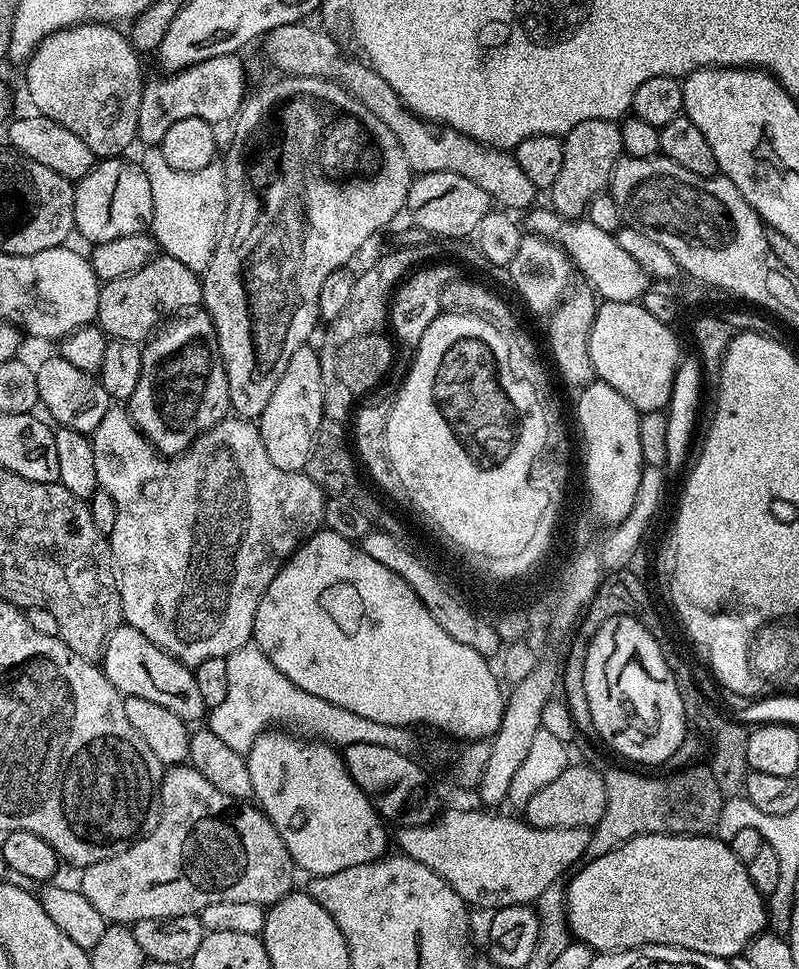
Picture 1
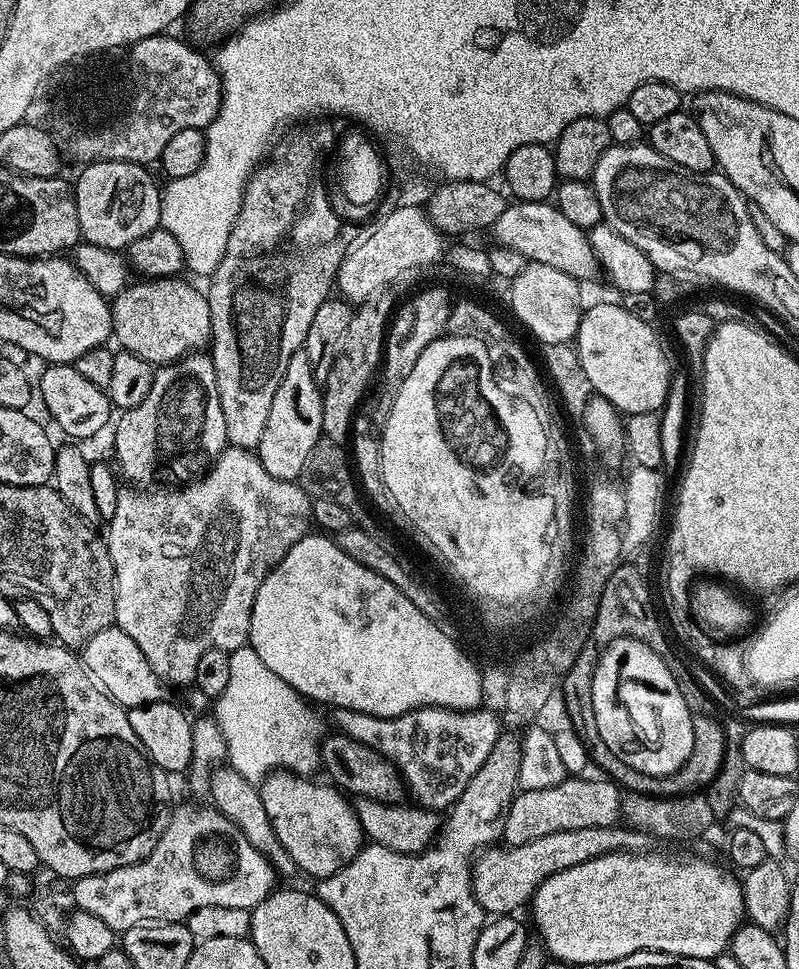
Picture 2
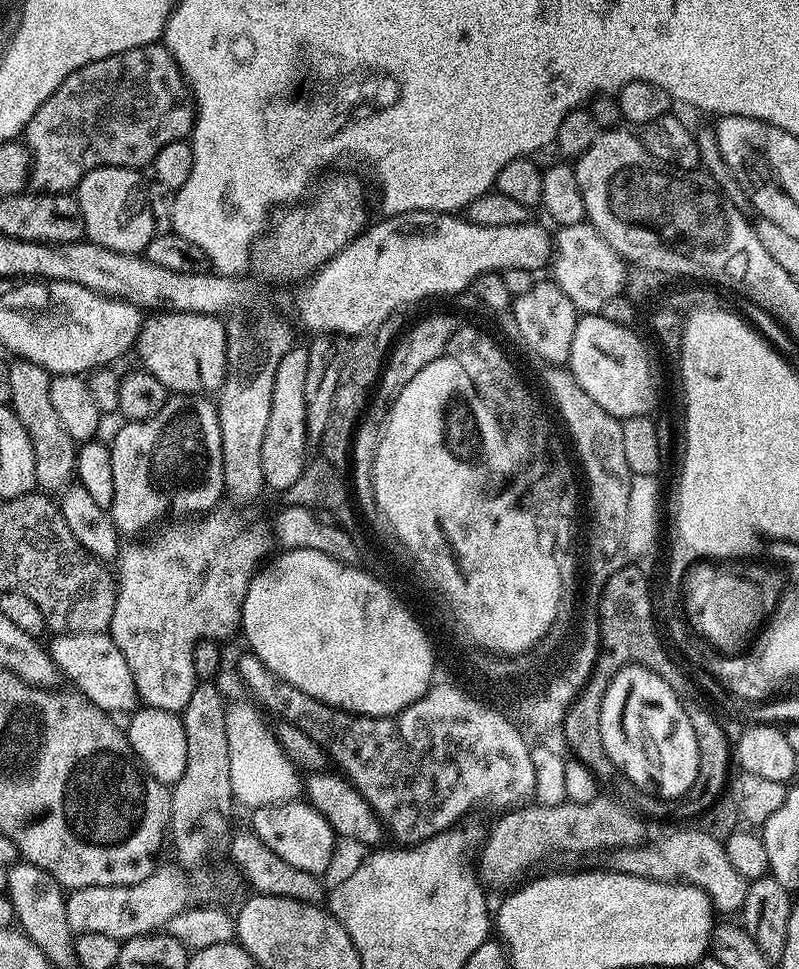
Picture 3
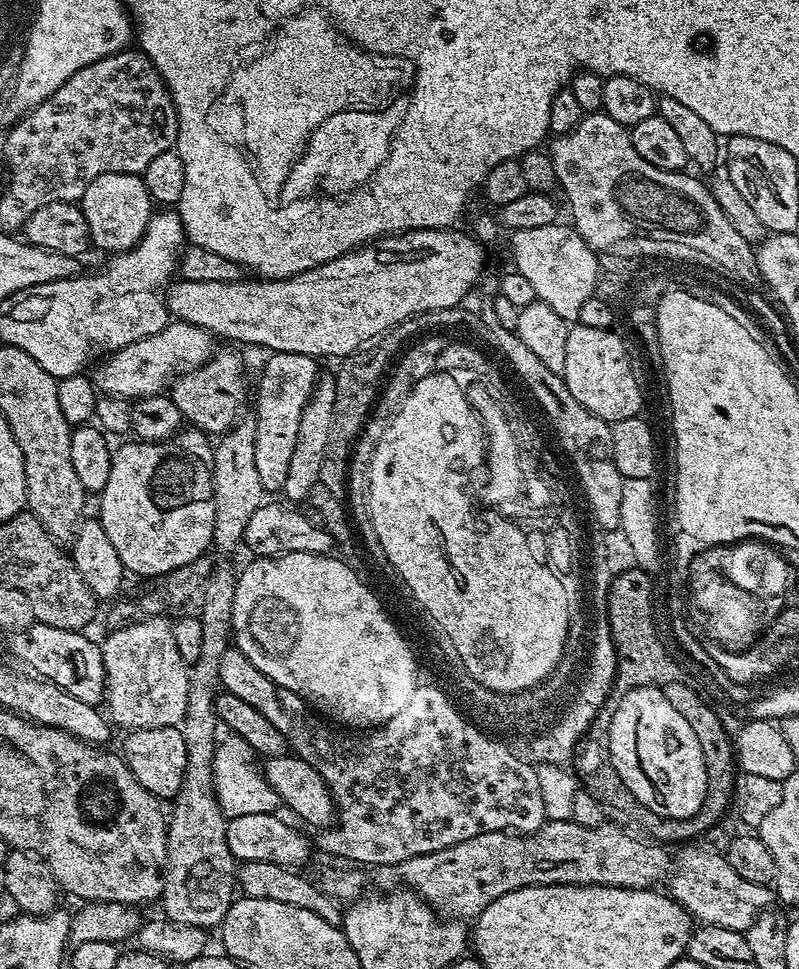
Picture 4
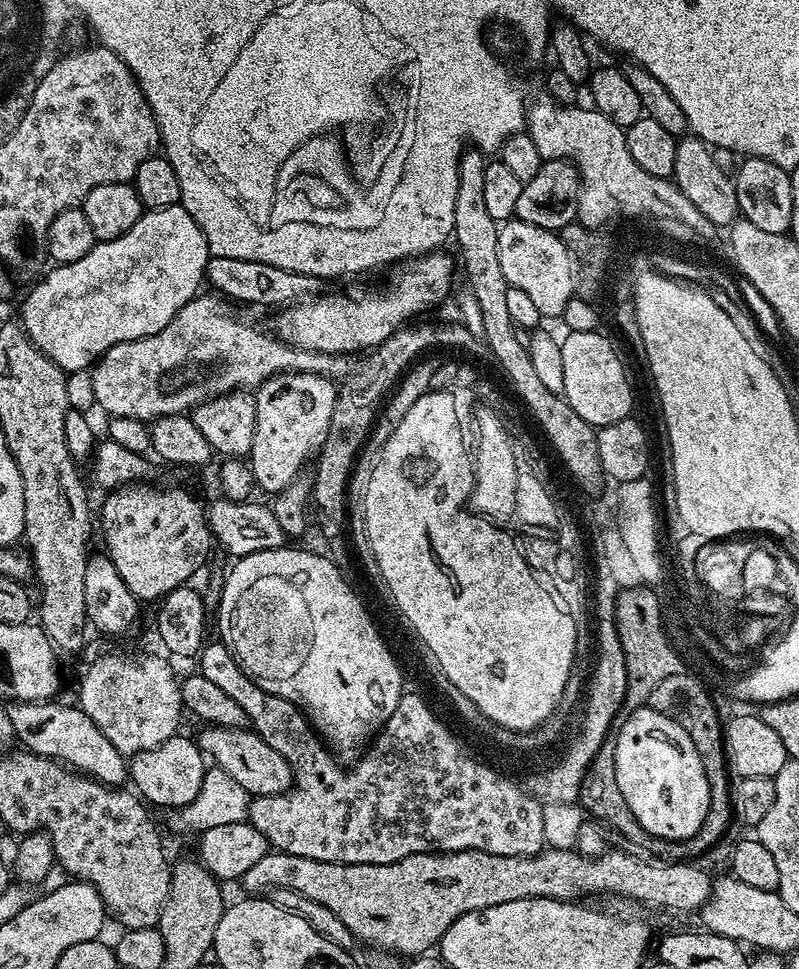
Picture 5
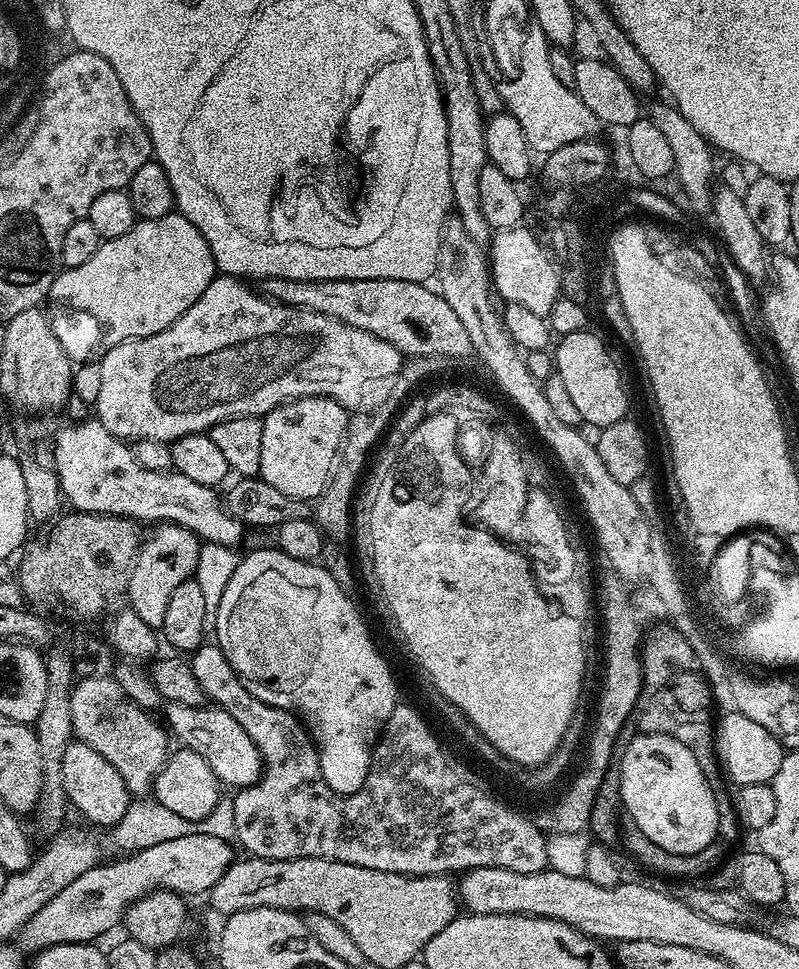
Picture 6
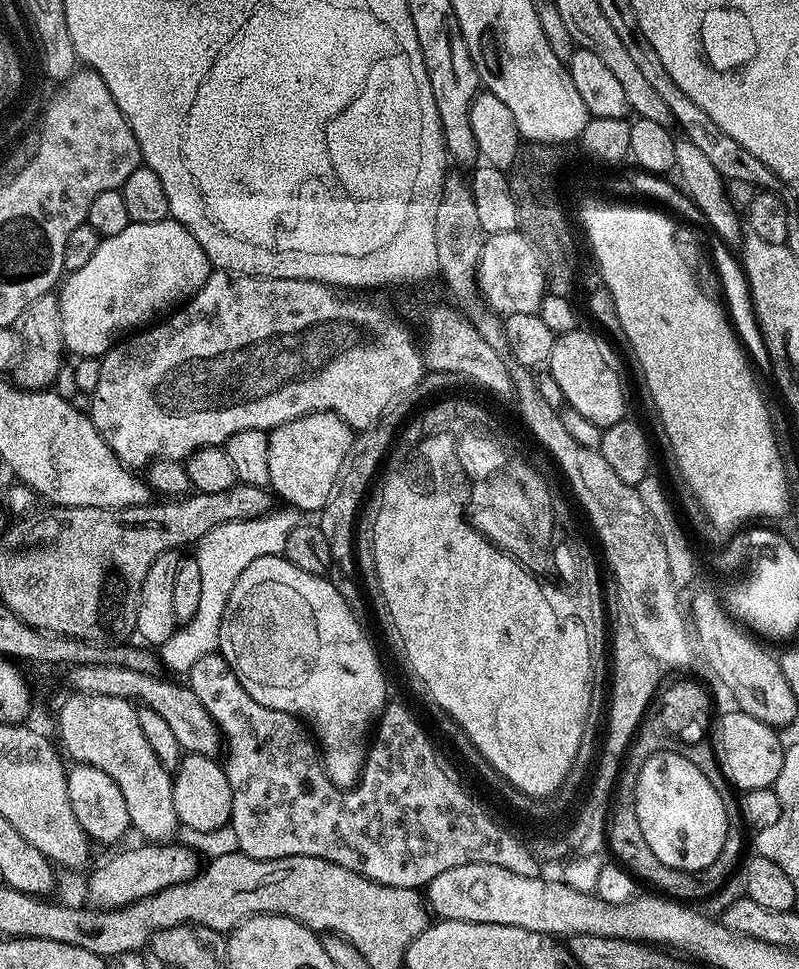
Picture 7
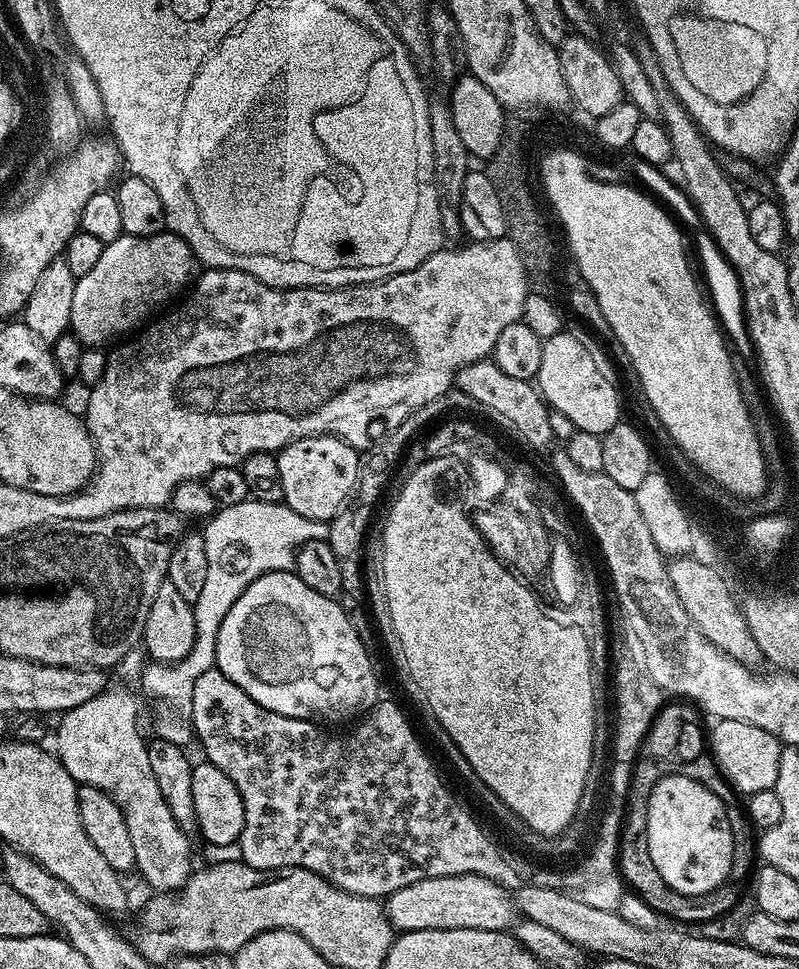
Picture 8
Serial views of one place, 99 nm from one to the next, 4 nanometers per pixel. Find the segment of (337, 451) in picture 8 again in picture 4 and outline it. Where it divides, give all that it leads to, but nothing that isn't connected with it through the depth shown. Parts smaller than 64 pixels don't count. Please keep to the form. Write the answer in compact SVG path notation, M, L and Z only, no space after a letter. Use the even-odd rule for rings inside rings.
M274 352L267 357L269 360L265 362L264 369L260 372L260 381L254 384L254 396L256 392L256 413L254 419L256 421L256 437L254 438L254 463L258 469L258 482L262 482L265 493L272 494L272 492L279 493L286 482L286 470L290 466L290 453L294 450L294 441L298 439L298 422L302 422L302 410L306 406L306 402L310 398L310 394L314 390L314 382L318 375L317 357L307 356L306 354L290 354L289 352Z

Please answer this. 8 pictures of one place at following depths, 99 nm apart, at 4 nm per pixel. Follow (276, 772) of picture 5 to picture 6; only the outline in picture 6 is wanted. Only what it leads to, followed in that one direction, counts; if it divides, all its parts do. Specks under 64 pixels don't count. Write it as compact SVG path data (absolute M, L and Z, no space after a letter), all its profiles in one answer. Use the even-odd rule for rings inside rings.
M168 704L167 727L171 735L181 741L183 747L190 749L206 761L206 766L214 770L221 785L232 787L232 790L239 790L256 784L260 775L264 773L264 760L260 757L258 746L250 742L250 736L226 710L215 706L184 706L182 704ZM172 727L172 728L171 728ZM176 735L176 736L175 736Z

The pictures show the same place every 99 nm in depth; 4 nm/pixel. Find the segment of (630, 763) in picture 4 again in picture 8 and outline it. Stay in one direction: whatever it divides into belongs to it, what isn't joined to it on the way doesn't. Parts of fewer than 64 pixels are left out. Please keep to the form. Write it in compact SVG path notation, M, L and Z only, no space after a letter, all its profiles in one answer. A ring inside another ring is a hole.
M664 776L653 788L651 785L646 796L648 845L650 858L654 858L654 866L666 886L678 890L683 896L706 896L719 890L732 876L734 838L727 812L726 804L692 776Z

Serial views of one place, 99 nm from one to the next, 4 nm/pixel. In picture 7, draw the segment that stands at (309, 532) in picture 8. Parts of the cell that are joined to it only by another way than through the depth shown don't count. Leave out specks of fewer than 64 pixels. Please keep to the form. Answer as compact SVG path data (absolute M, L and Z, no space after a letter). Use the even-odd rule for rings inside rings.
M273 510L262 518L214 526L210 534L206 534L195 544L194 558L198 562L198 579L202 581L198 610L191 622L177 630L165 644L159 645L158 660L163 667L165 664L172 672L187 674L200 658L213 655L219 649L226 606L238 578L242 578L242 572L258 558L281 555L298 523L297 517L291 511L283 511Z

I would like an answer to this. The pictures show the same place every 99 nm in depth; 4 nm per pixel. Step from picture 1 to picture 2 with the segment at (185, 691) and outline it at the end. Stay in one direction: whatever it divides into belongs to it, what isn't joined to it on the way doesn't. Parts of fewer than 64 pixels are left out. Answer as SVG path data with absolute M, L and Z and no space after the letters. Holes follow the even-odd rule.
M118 627L102 630L94 634L94 638L87 640L82 649L82 659L93 681L125 710L165 699L165 681L161 680L160 675L150 666L150 662L146 662L134 638L130 638Z

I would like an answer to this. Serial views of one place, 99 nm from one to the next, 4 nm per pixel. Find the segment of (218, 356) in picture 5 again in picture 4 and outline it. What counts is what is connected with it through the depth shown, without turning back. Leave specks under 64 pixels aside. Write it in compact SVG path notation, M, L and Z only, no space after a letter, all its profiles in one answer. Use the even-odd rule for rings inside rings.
M177 320L170 322L158 334L150 334L150 338L142 338L138 342L122 346L103 362L97 363L91 369L90 375L92 383L96 385L97 393L131 402L144 396L161 395L177 376L197 371L210 359L213 351L212 333Z

